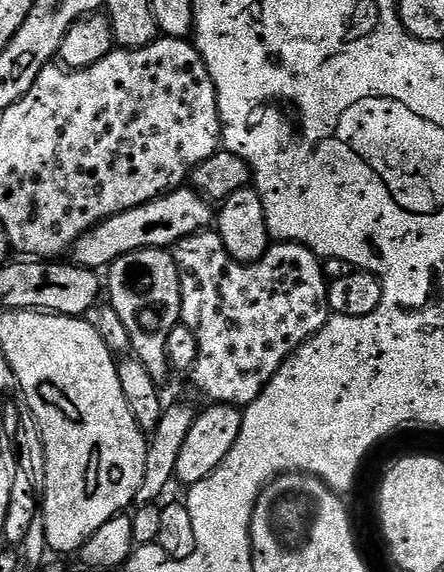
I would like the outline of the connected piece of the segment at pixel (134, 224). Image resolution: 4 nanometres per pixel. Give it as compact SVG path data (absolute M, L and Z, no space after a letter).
M176 188L161 198L154 198L152 202L107 218L92 230L88 230L74 244L73 262L74 265L99 272L102 271L102 266L103 269L110 267L112 262L134 250L173 248L190 234L208 229L212 222L213 206L208 199L193 188Z

